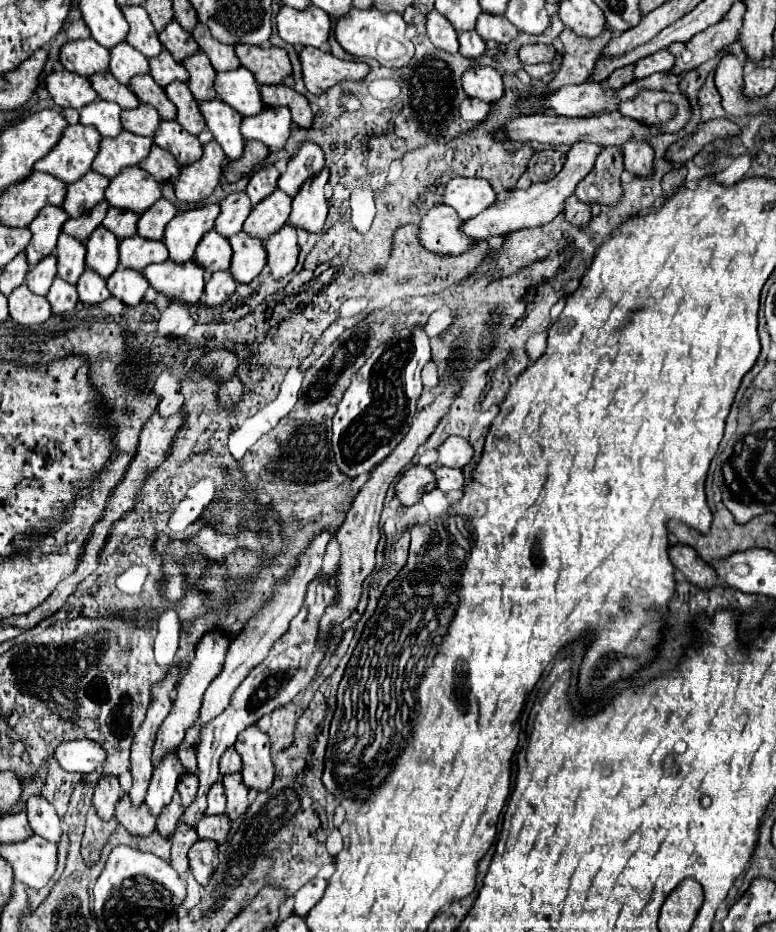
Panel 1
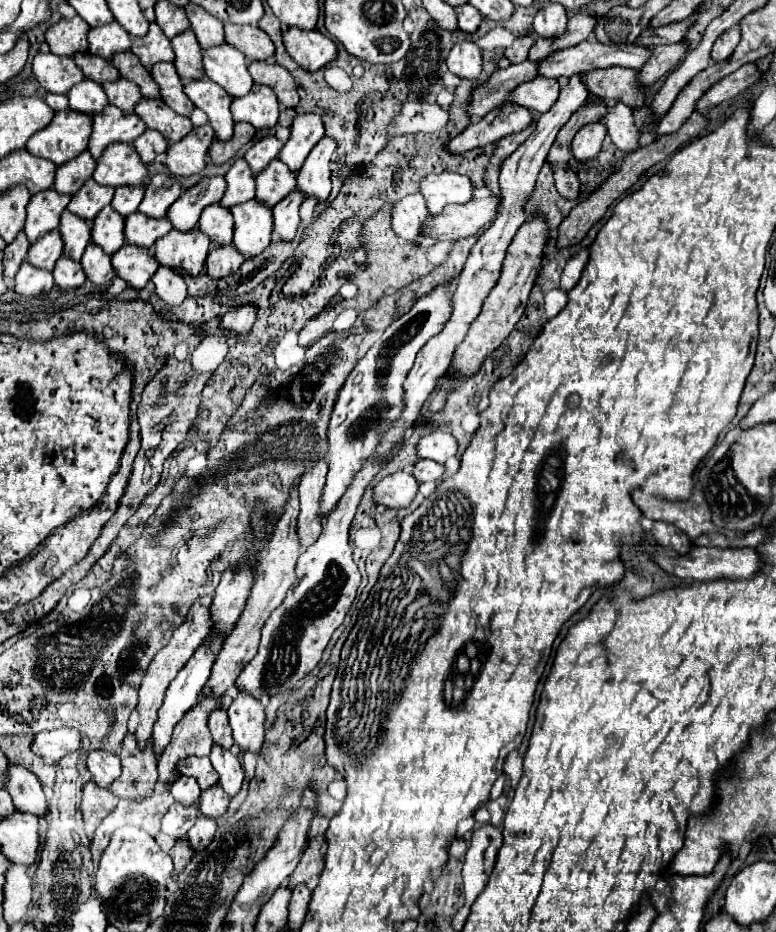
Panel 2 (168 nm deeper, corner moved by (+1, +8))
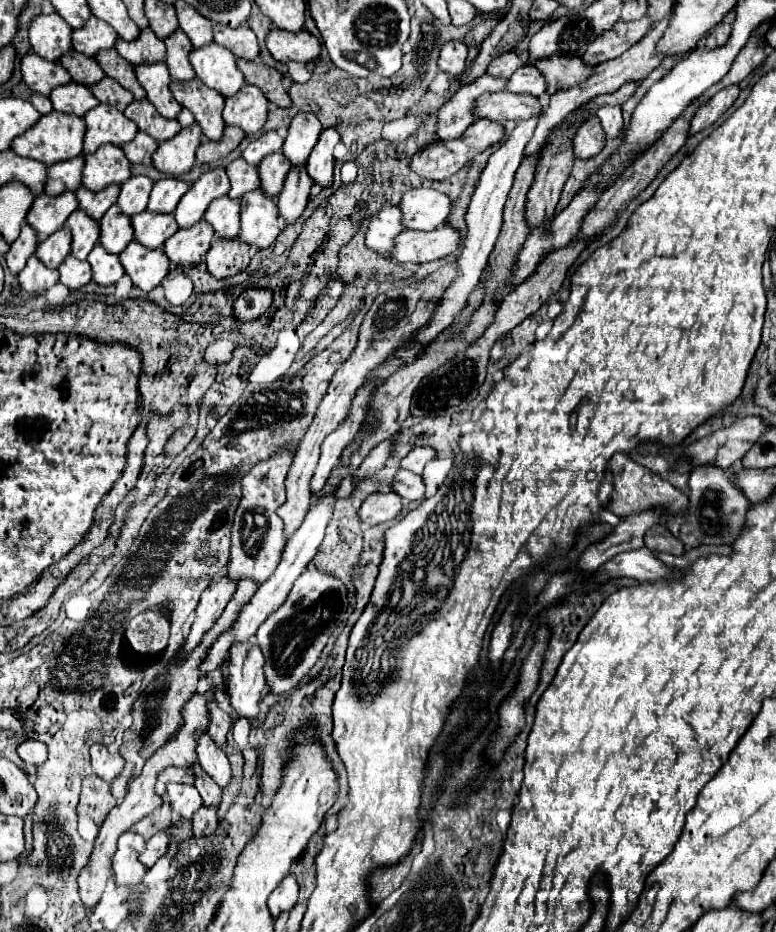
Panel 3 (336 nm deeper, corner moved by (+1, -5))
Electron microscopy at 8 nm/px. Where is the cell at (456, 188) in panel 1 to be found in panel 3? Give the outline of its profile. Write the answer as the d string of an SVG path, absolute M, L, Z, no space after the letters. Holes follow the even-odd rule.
M410 189L402 195L402 227L432 231L446 223L452 201L436 189Z

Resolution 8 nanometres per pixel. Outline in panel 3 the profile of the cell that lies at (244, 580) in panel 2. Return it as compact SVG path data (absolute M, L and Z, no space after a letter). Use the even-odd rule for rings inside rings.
M288 449L278 451L272 457L256 463L242 477L242 499L234 515L232 547L230 547L230 563L228 563L228 573L232 573L232 577L236 577L238 581L244 577L256 577L256 581L264 583L280 563L286 537L284 537L284 523L276 515L276 509L286 501L284 481L292 459L294 459L292 451Z

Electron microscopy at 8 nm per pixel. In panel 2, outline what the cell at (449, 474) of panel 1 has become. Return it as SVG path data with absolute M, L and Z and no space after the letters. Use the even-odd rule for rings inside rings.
M418 460L412 474L418 482L440 482L444 476L444 464L432 460Z

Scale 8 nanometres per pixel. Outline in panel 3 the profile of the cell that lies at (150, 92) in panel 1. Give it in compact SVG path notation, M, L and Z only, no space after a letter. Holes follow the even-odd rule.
M104 49L104 51L96 53L96 61L98 61L98 65L102 67L102 71L104 71L108 77L116 79L124 89L128 89L128 91L134 95L134 99L144 99L144 89L142 89L140 83L136 81L134 67L132 67L128 61L124 61L124 59L116 53L116 49Z

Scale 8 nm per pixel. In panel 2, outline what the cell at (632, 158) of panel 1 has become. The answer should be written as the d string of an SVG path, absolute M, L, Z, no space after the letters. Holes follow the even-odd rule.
M614 104L610 106L608 116L604 116L604 122L608 128L608 136L620 152L630 154L640 148L640 130L634 124L632 108L624 104Z

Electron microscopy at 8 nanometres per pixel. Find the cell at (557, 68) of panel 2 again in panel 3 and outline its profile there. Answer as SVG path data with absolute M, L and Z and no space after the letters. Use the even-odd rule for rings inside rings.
M520 67L506 83L506 89L512 93L528 93L534 97L540 97L542 93L546 93L544 89L544 77L538 75L536 67Z

